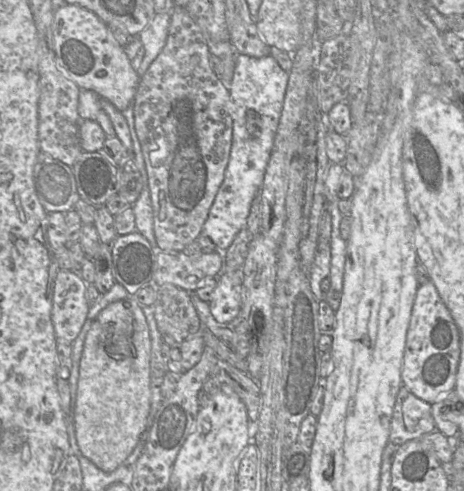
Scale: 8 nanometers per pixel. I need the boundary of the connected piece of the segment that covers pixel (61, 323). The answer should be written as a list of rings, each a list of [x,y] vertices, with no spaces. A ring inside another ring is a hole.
[[[59,271],[56,275],[51,319],[56,340],[72,344],[89,313],[87,284],[78,272]]]

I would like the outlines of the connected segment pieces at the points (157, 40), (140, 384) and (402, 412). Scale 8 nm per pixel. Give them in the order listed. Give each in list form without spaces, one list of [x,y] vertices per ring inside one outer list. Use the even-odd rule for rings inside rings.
[[[157,11],[148,26],[137,36],[144,47],[143,60],[137,70],[140,78],[163,50],[168,36],[169,24],[170,11]]]
[[[134,296],[109,304],[98,314],[84,344],[73,419],[82,455],[103,472],[115,471],[149,428],[150,360],[150,331]]]
[[[401,385],[392,413],[389,441],[400,446],[435,430],[431,403],[418,398]]]

